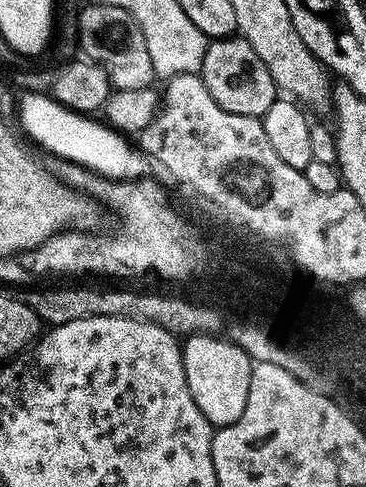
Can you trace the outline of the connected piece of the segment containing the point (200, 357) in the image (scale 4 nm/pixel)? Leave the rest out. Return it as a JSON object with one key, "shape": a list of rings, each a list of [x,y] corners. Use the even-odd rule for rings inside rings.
{"shape":[[[190,335],[184,340],[181,356],[191,397],[195,397],[195,405],[199,405],[203,417],[207,417],[214,428],[226,427],[239,421],[239,417],[243,417],[243,408],[247,405],[247,389],[251,389],[254,364],[247,353],[210,335]]]}

